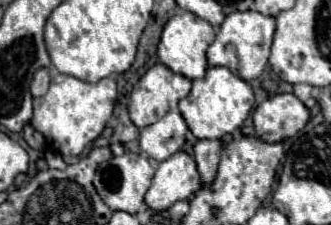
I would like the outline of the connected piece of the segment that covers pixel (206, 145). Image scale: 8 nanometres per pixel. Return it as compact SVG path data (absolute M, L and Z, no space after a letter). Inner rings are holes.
M202 140L194 146L194 160L198 164L202 186L210 186L214 182L222 148L222 140Z

